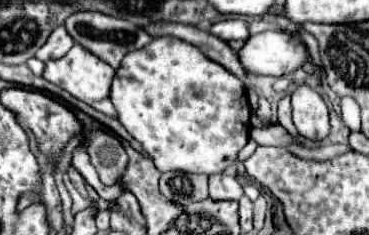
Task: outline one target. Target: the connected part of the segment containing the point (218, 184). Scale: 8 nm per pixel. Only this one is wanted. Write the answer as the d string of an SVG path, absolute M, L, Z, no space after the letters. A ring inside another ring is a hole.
M210 175L210 197L216 201L224 201L224 199L234 199L238 201L244 195L242 185L236 181L236 177L228 177L228 175Z

